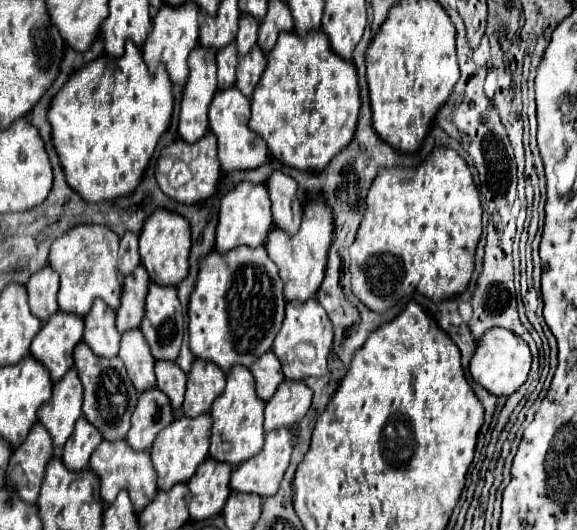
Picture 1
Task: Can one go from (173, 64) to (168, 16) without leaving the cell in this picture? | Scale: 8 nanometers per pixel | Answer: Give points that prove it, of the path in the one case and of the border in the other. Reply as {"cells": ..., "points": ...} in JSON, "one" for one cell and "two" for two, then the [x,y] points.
{"cells":"one","points":[[178,60]]}

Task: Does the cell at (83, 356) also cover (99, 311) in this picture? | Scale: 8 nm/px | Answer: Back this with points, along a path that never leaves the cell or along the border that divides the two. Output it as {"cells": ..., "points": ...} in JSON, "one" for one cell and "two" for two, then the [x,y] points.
{"cells":"two","points":[[83,341],[92,349],[92,352],[94,352],[94,354],[97,354],[98,356],[113,358],[114,356],[118,355]]}

